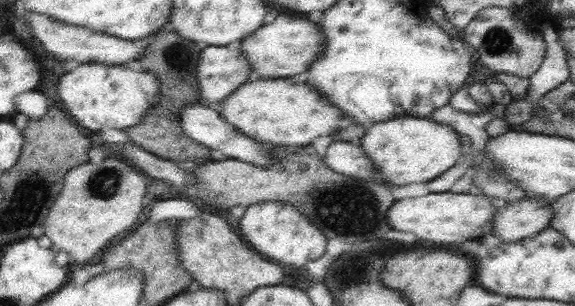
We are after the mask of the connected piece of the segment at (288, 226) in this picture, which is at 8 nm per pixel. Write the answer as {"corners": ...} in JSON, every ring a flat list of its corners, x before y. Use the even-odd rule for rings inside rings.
{"corners":[[256,202,246,208,246,212,238,218,238,234,242,240,262,254,266,260,274,264,284,264,288,268,300,268,306,266,312,260,318,260,324,254,326,238,322,230,310,224,310,220,298,212,288,202]]}

